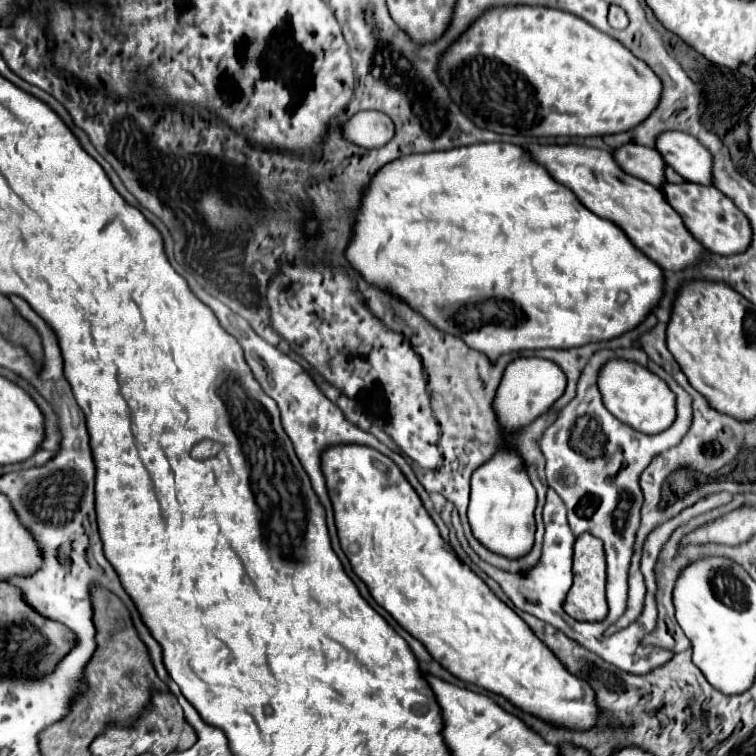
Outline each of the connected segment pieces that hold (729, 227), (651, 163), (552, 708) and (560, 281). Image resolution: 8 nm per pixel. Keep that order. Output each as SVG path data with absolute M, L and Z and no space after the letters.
M665 183L661 189L665 199L671 203L671 207L685 219L685 225L689 231L693 231L693 237L711 253L717 255L733 255L743 253L751 243L751 225L747 217L733 205L729 197L725 197L721 191L709 185L697 185L697 183Z
M621 145L613 151L613 159L617 159L617 165L633 175L639 177L655 187L663 187L665 177L663 177L663 159L657 151L653 151L651 147L641 147L641 145Z
M345 445L345 447L329 447L329 451L325 451L325 455L321 455L321 471L325 471L325 485L329 487L329 499L333 503L333 513L335 513L335 525L337 525L337 531L339 531L339 541L341 541L341 549L343 553L347 555L355 575L367 585L371 597L409 633L413 635L415 639L419 639L425 649L431 653L431 657L441 665L445 667L451 675L455 675L457 679L461 681L467 681L467 683L473 683L473 685L479 685L481 689L487 689L491 693L497 693L497 695L503 695L507 697L515 707L521 707L523 711L535 715L535 717L541 717L543 721L549 721L549 723L559 723L559 725L565 725L565 727L571 727L571 729L589 729L593 727L595 723L595 717L597 717L597 707L595 707L595 693L593 689L589 687L589 683L585 683L583 679L571 675L561 663L557 663L559 659L553 657L553 653L533 637L533 631L527 627L527 623L511 609L507 607L501 599L495 597L495 593L465 565L459 561L459 557L455 555L455 551L451 549L449 543L445 543L437 531L437 525L433 523L433 519L429 519L429 513L425 511L419 495L415 493L415 489L409 485L409 481L405 479L405 475L399 471L399 467L385 455L381 455L379 451L373 451L373 447L365 447L365 445Z
M475 143L449 151L405 155L401 159L393 159L393 163L387 163L381 171L377 171L377 175L373 175L373 179L361 193L361 205L357 207L353 219L345 259L369 285L381 291L389 291L393 297L407 303L413 311L419 311L419 315L429 319L429 323L433 323L439 331L457 335L469 347L485 353L491 361L511 351L547 347L571 349L595 341L615 339L621 333L637 327L657 305L663 293L663 273L659 265L641 255L641 251L631 245L627 235L617 225L585 209L567 187L553 181L549 173L541 165L533 163L519 145L511 143Z

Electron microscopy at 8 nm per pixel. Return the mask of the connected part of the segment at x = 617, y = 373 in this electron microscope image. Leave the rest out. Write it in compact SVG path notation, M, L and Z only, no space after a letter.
M613 359L599 369L599 391L605 407L623 423L633 429L653 435L665 431L675 421L675 393L665 385L661 377L651 373L647 367L627 361Z

